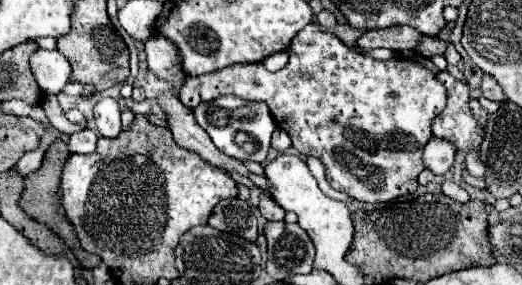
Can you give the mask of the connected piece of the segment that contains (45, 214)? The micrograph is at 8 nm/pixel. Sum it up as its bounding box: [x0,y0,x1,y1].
[19,139,101,269]

